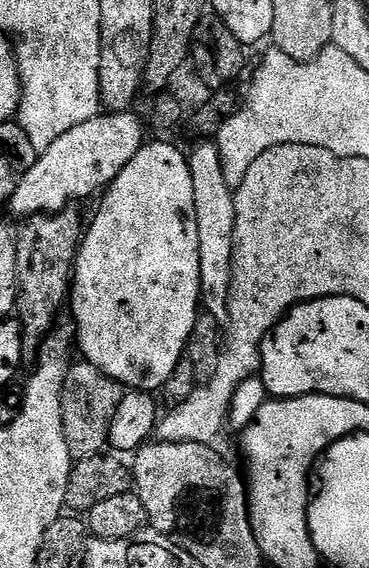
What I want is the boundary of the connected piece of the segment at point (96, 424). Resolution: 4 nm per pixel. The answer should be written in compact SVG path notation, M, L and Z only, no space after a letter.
M76 361L68 368L60 400L66 449L70 449L73 460L94 458L109 446L110 425L114 421L114 413L118 413L118 405L125 390L124 386L106 377L106 373L102 373L102 369L98 369L93 363Z

